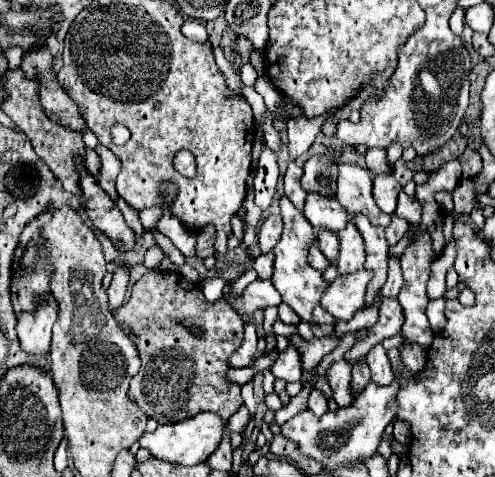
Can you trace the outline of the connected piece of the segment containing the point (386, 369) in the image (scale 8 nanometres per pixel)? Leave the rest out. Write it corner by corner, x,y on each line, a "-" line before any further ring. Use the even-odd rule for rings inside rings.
374,345
370,349
370,353
366,355
366,363
370,367
372,383
376,383
376,385
390,385
394,375
392,375
392,367
388,363
388,357
386,357
386,349
382,345

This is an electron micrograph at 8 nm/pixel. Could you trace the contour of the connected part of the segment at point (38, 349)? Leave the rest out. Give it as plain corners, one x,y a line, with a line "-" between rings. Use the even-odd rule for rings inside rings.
52,293
44,295
44,305
34,309
34,313
22,311
18,315
18,337
24,351
34,355
46,355
52,341
52,325
58,317
58,301

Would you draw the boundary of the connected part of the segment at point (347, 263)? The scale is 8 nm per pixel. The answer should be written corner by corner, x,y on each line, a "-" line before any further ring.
352,221
338,233
340,239
340,257
338,273
354,273
364,265
364,239

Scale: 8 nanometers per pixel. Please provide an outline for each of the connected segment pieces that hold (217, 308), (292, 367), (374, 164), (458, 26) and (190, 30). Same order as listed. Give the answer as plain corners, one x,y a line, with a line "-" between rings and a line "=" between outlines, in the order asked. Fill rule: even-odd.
150,271
140,281
134,283
130,291
130,299
126,305
116,309
114,313
118,325
136,337
136,347
140,351
142,367
130,381
128,397
152,419
158,423
174,423
186,417
192,417
200,411
216,411
222,419
230,419
234,411
242,405
240,387
230,385
224,377
228,367
228,357
242,345
244,339
244,321
238,313
228,305
222,297
214,303
204,299
204,293
198,285
188,283
182,275
172,271
-
184,323
196,323
204,329
204,339
196,339
190,331
186,330
=
288,343
286,351
280,351
280,357
276,359
276,365
272,365
272,373
274,373
276,379
300,381
302,359
300,359
300,351
292,343
=
368,149
368,153
364,157
366,157
366,167
370,169
370,173
374,173
374,175
390,173
384,149
=
458,7
458,9
452,13
452,17
450,17
450,29
452,29
456,35
460,35
462,29
464,29
464,13
466,13
466,9
464,9
464,7
=
188,21
188,23
184,23
182,33
184,33
190,41
196,41
196,43
206,43
206,41
208,41
208,39
206,39
208,33
206,33
204,25
202,25
202,23
196,23
196,21

